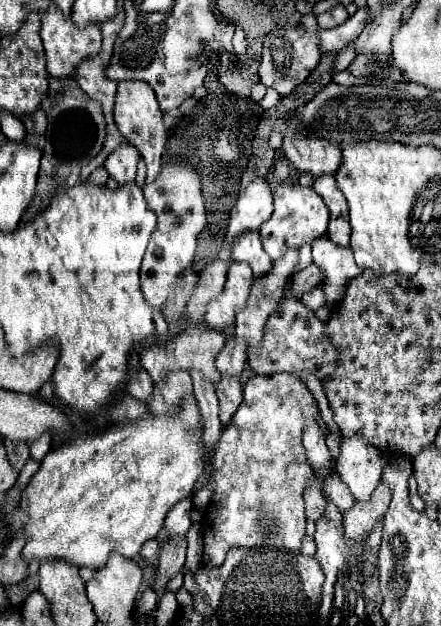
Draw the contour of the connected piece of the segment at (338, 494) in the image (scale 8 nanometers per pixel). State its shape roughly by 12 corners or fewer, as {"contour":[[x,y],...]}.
{"contour":[[337,473],[323,481],[323,497],[341,513],[355,503]]}

